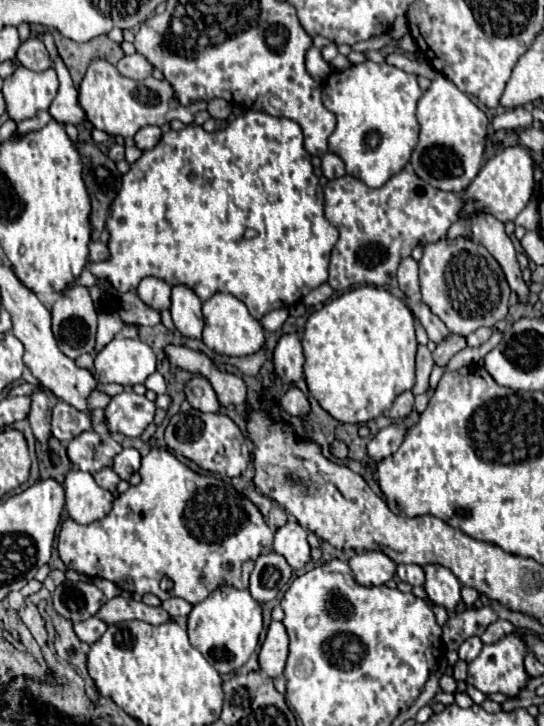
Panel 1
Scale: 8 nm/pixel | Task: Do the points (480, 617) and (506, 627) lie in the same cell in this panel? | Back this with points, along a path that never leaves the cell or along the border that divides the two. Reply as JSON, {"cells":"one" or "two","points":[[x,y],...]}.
{"cells":"two","points":[[480,637],[483,634],[483,631],[486,630],[486,628],[490,624],[492,624],[492,622],[495,622],[497,619],[499,619]]}

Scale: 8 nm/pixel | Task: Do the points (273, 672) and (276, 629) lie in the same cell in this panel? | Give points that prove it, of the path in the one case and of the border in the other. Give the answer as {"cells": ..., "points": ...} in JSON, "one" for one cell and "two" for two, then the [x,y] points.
{"cells":"one","points":[[284,651]]}

